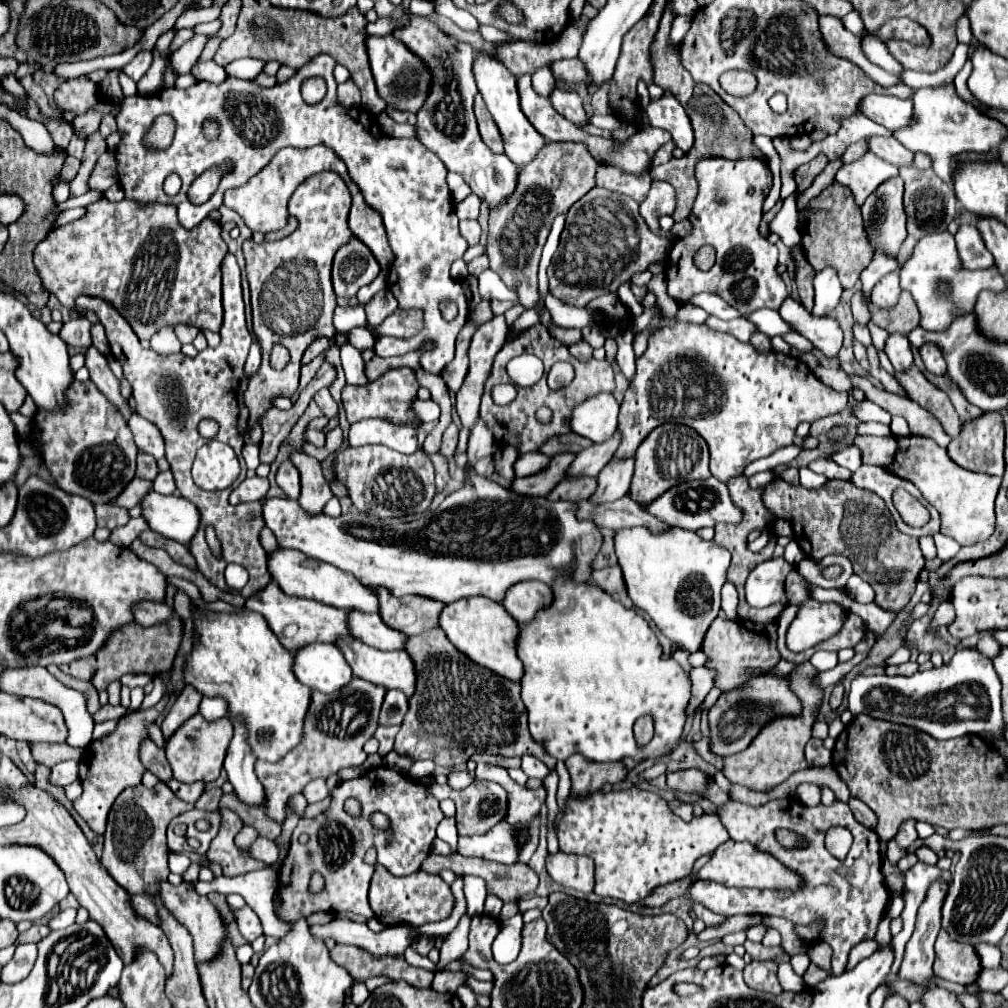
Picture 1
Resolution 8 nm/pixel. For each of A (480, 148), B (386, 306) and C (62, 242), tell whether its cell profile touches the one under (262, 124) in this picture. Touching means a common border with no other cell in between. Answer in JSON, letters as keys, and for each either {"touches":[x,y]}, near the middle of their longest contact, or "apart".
{"A":{"touches":[432,152]},"B":{"touches":[394,296]},"C":{"touches":[170,204]}}

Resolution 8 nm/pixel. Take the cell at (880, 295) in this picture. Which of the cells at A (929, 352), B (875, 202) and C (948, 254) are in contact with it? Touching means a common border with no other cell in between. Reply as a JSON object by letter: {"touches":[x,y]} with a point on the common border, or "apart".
{"A":"apart","B":"apart","C":{"touches":[899,281]}}

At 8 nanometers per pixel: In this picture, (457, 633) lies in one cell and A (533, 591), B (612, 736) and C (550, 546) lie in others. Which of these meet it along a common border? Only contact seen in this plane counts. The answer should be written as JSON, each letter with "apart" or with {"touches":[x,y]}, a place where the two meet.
{"A":{"touches":[509,614]},"B":{"touches":[516,654]},"C":{"touches":[473,596]}}

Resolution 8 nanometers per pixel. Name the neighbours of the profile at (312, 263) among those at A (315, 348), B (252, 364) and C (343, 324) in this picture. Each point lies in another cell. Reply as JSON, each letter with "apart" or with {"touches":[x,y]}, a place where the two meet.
{"A":{"touches":[312,342]},"B":{"touches":[261,355]},"C":{"touches":[333,320]}}

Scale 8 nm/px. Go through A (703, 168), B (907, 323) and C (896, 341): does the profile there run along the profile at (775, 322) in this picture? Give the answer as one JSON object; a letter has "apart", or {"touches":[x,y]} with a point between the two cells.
{"A":{"touches":[761,308]},"B":"apart","C":"apart"}

